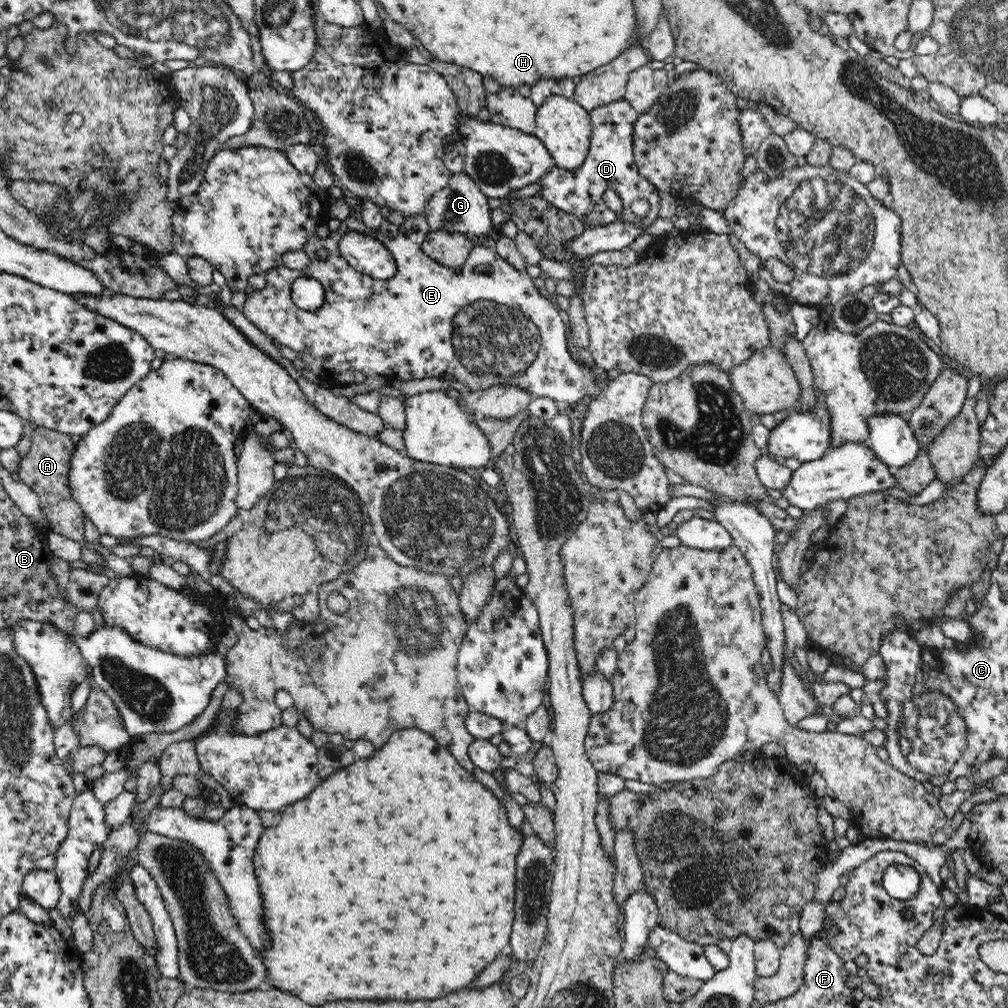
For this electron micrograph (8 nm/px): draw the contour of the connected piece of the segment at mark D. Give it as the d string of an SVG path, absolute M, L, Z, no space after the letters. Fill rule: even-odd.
M624 98L618 102L596 106L589 115L593 128L590 149L582 166L576 170L554 167L548 171L538 182L539 196L554 207L568 214L574 214L580 221L584 221L587 229L607 226L617 221L636 225L636 227L649 227L660 218L661 199L657 187L639 173L632 152L634 125L640 114ZM607 190L614 190L622 199L624 206L620 214L612 212L602 199ZM643 198L650 203L648 216L644 219L636 217L631 211L631 204Z

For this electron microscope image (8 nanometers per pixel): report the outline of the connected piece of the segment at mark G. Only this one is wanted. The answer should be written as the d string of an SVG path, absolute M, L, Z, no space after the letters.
M464 172L452 173L446 186L433 195L427 203L425 211L431 231L446 231L453 234L462 234L474 240L480 236L490 236L498 229L492 224L492 212L488 205L488 197L480 191L480 187Z

